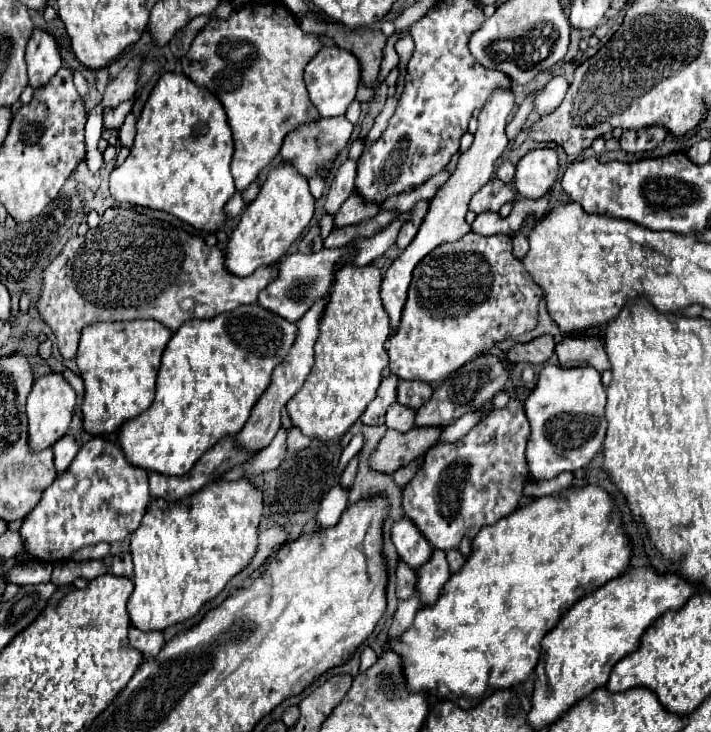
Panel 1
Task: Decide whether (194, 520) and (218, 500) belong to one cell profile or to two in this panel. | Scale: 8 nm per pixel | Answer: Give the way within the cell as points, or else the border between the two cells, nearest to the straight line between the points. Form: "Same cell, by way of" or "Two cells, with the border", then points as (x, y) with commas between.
Same cell, by way of (205, 512)

